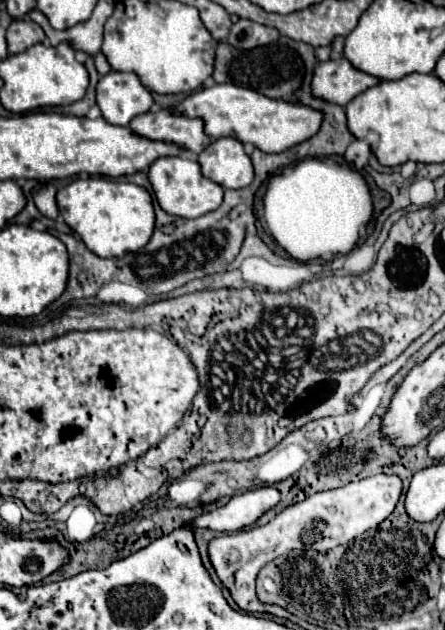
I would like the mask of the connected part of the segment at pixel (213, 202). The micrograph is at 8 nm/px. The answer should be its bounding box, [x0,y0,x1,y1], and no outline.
[149,155,223,217]

